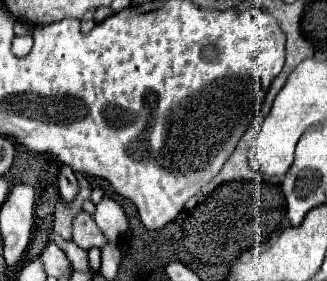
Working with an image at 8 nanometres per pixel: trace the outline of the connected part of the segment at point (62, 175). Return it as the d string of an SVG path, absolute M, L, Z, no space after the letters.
M61 166L59 168L59 192L61 192L63 200L71 202L75 198L77 190L79 190L79 186L77 186L77 178L75 178L73 170L67 166Z

